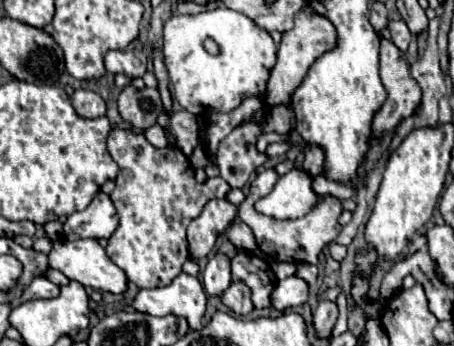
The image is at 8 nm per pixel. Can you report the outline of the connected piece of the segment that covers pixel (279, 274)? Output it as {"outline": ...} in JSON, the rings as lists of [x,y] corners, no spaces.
{"outline":[[[277,262],[271,269],[277,280],[283,280],[294,275],[296,272],[296,265],[295,263]]]}

